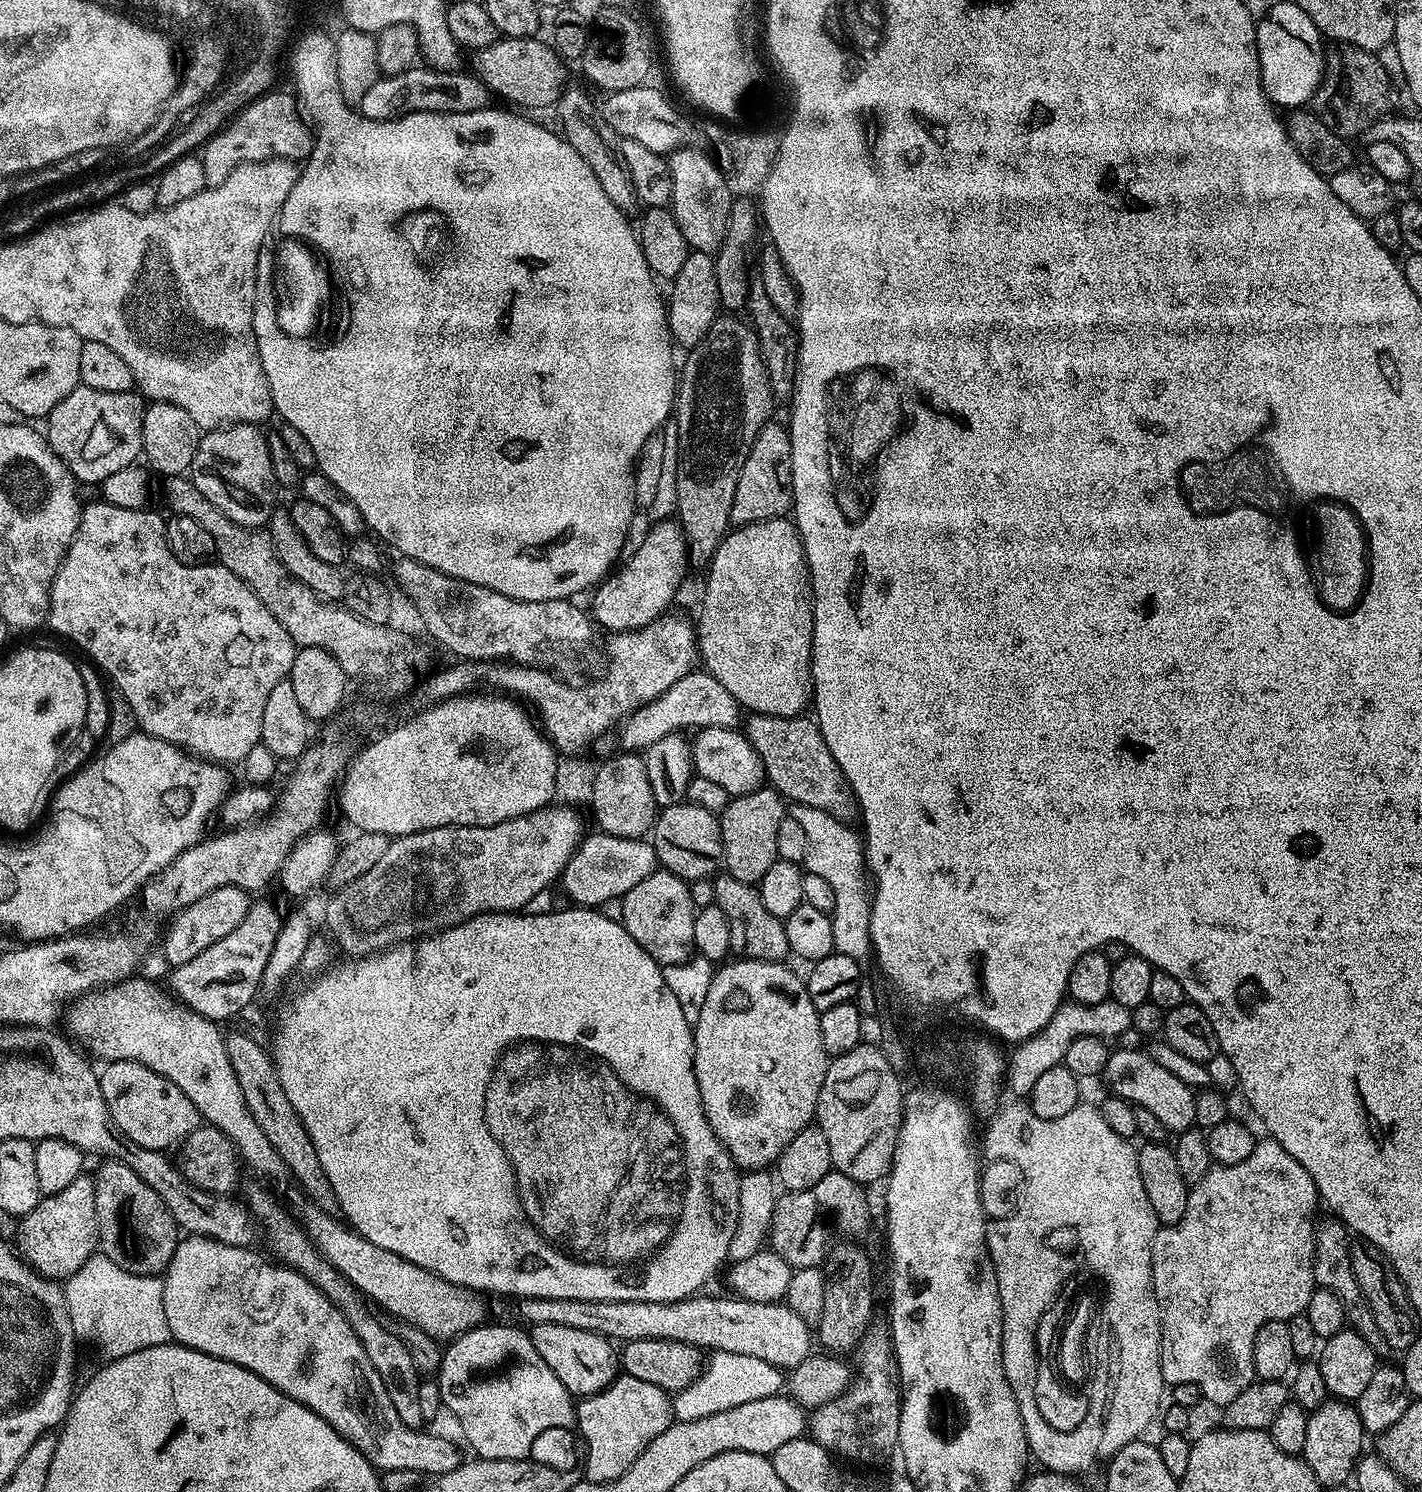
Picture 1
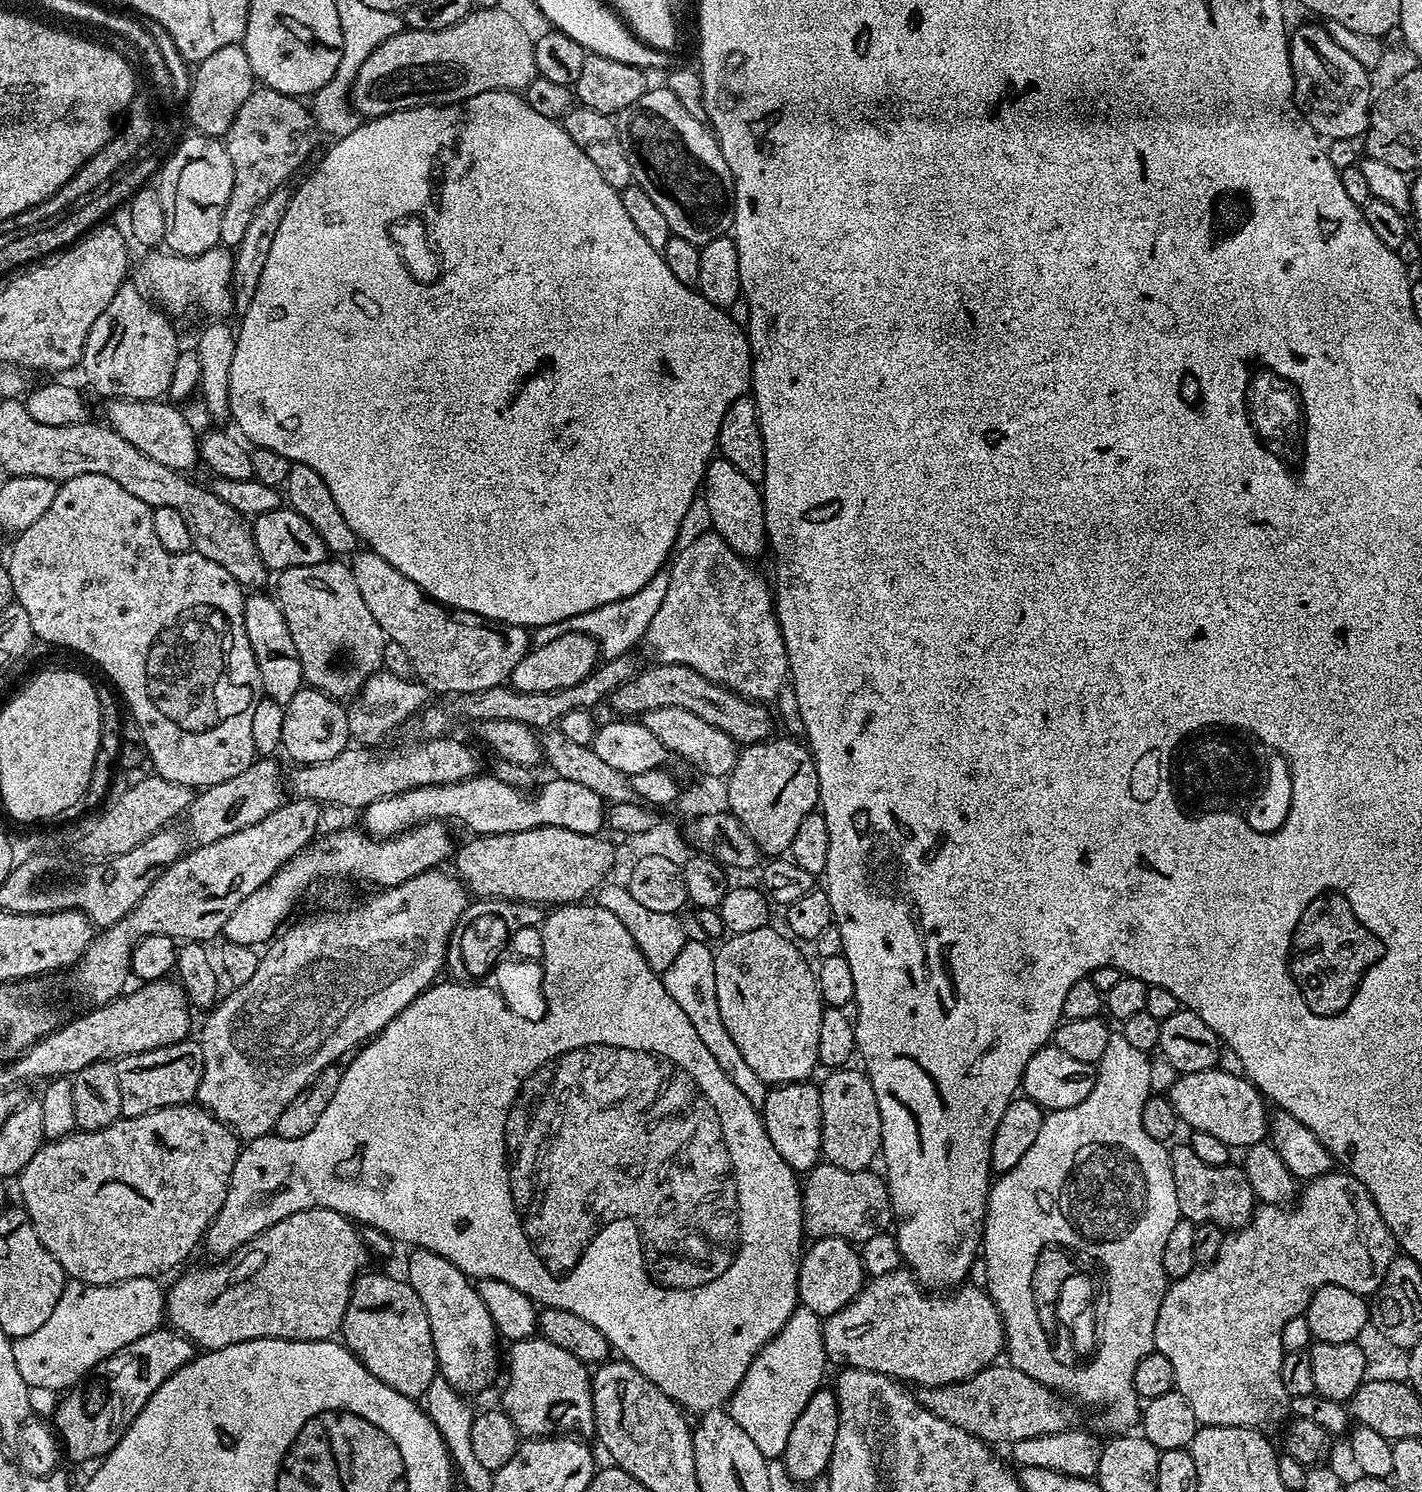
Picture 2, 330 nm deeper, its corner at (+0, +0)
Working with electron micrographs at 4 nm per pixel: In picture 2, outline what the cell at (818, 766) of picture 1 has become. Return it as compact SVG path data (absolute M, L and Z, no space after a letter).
M681 664L653 665L646 670L641 669L611 693L608 703L616 711L613 713L620 716L643 716L650 709L678 706L697 714L698 718L704 718L710 725L726 731L739 745L756 744L771 737L767 705L745 699L732 689L705 678L692 667Z

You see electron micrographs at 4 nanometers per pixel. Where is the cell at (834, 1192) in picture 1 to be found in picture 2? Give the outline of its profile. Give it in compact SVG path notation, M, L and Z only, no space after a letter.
M821 1162L803 1177L800 1197L804 1231L817 1240L833 1236L859 1246L885 1231L894 1220L885 1177L876 1170L842 1170L842 1166Z

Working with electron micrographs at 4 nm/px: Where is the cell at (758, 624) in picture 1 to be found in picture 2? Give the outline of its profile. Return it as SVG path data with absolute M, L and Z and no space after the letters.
M713 458L704 471L702 495L710 509L711 531L720 535L739 556L753 558L766 548L764 531L764 498L757 481L746 478L728 460Z

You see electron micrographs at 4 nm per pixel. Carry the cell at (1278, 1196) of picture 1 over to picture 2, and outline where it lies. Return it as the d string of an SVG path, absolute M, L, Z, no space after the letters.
M1333 1170L1324 1176L1307 1181L1299 1189L1291 1206L1261 1203L1244 1227L1229 1231L1225 1235L1222 1250L1218 1250L1218 1258L1214 1258L1214 1262L1210 1265L1193 1268L1192 1272L1186 1274L1181 1280L1171 1281L1162 1298L1162 1306L1158 1306L1158 1322L1154 1322L1155 1351L1166 1354L1170 1366L1174 1366L1175 1391L1182 1393L1186 1402L1190 1402L1190 1406L1194 1409L1197 1425L1213 1424L1214 1426L1257 1430L1272 1428L1275 1424L1283 1425L1290 1416L1290 1398L1286 1394L1286 1386L1282 1386L1282 1374L1280 1373L1285 1353L1282 1346L1282 1326L1286 1326L1286 1322L1290 1322L1290 1318L1305 1315L1310 1298L1315 1292L1322 1290L1322 1286L1343 1286L1346 1290L1354 1290L1354 1294L1365 1298L1375 1296L1378 1286L1382 1286L1382 1278L1386 1278L1386 1270L1390 1270L1390 1262L1397 1254L1396 1239L1393 1238L1391 1230L1386 1226L1374 1198L1370 1198L1370 1194L1366 1190L1366 1186L1362 1186L1362 1182L1358 1182L1343 1170Z

